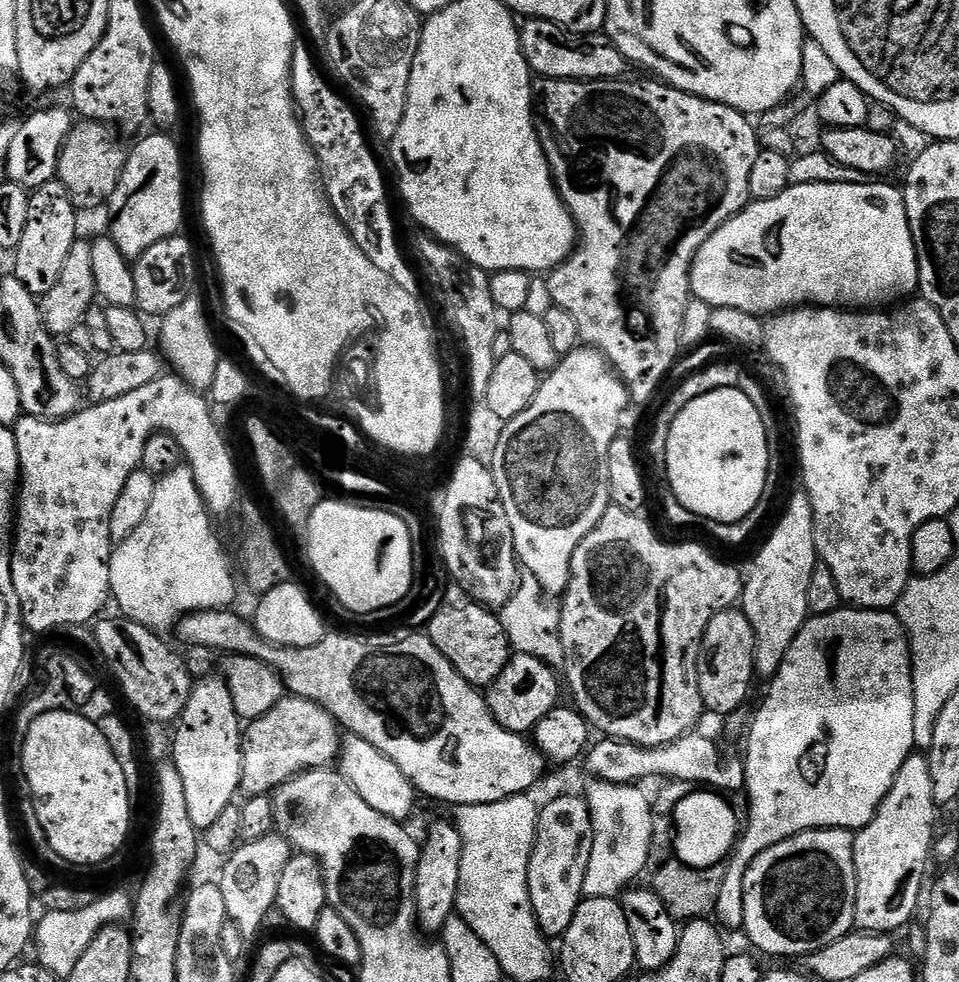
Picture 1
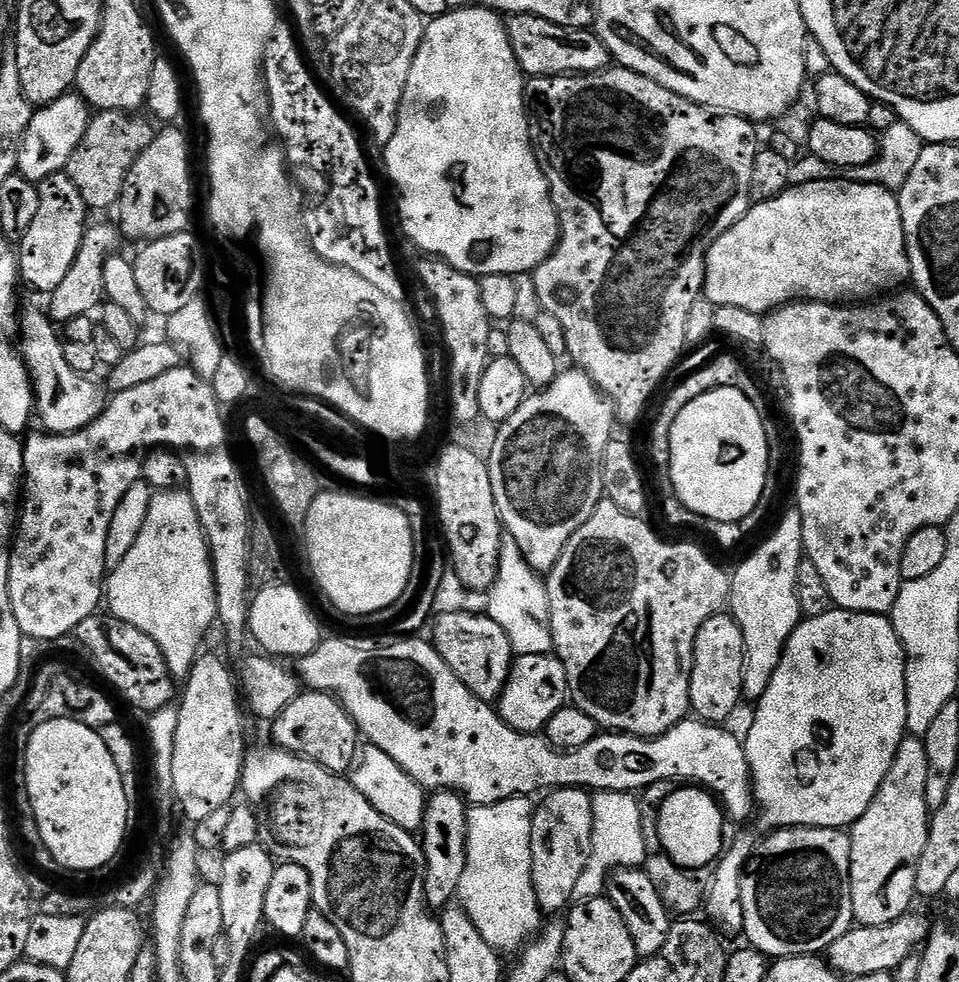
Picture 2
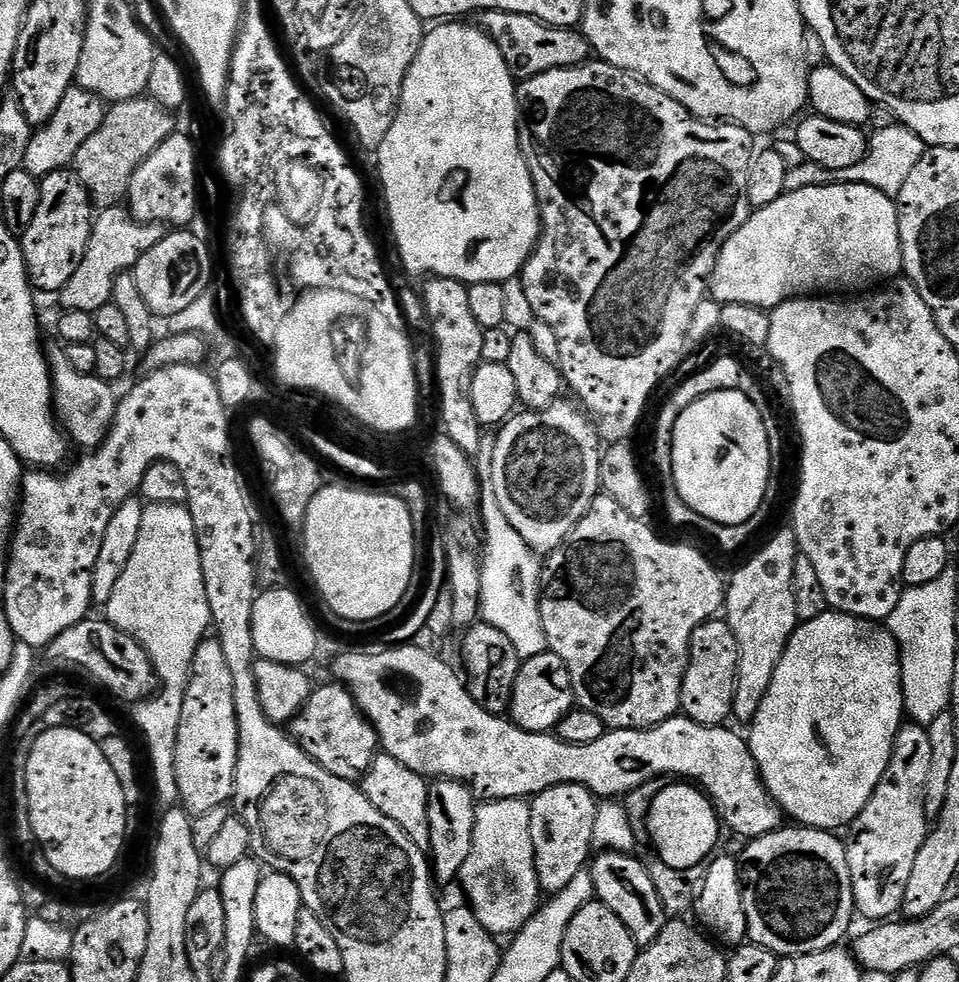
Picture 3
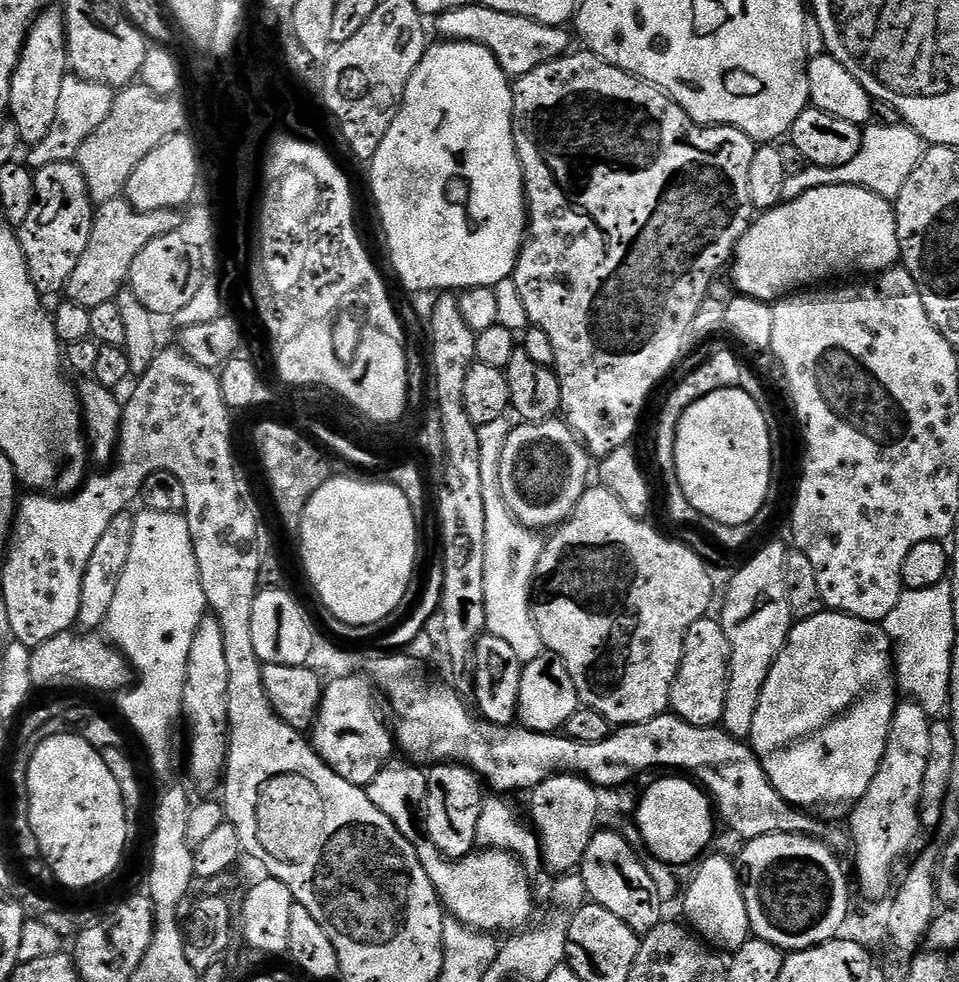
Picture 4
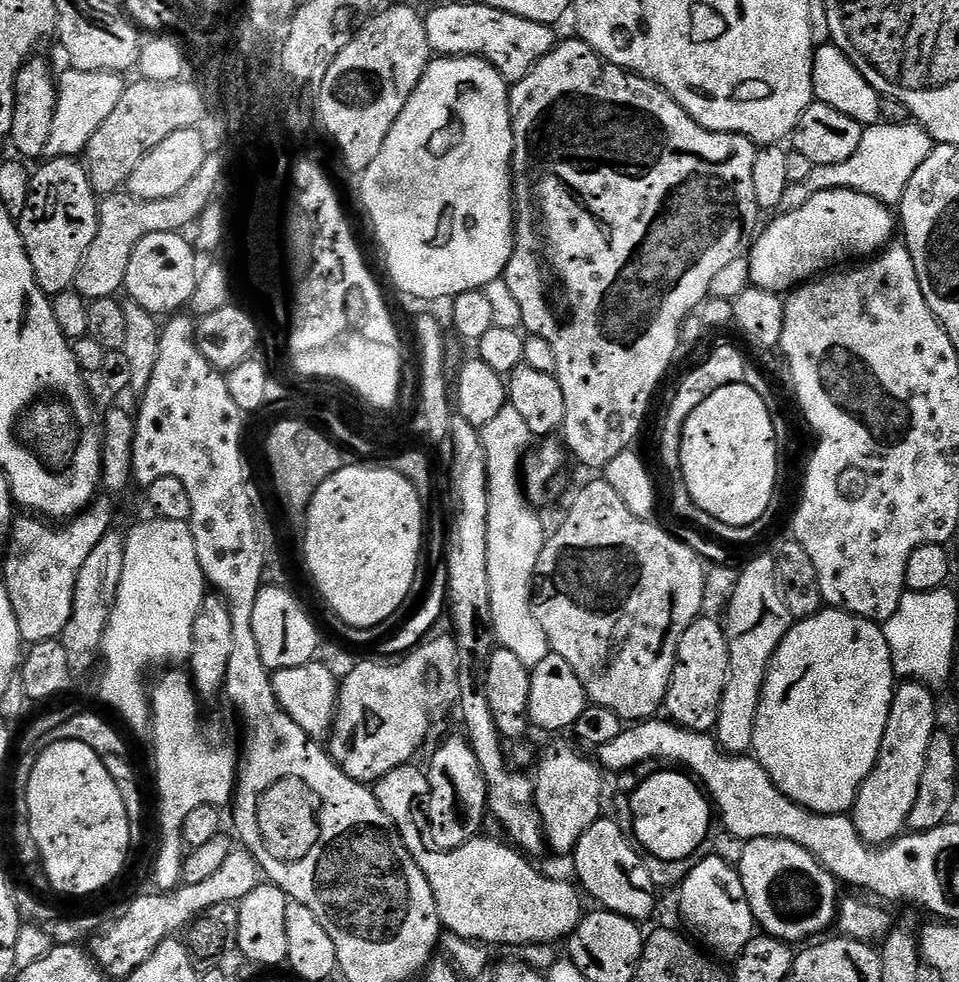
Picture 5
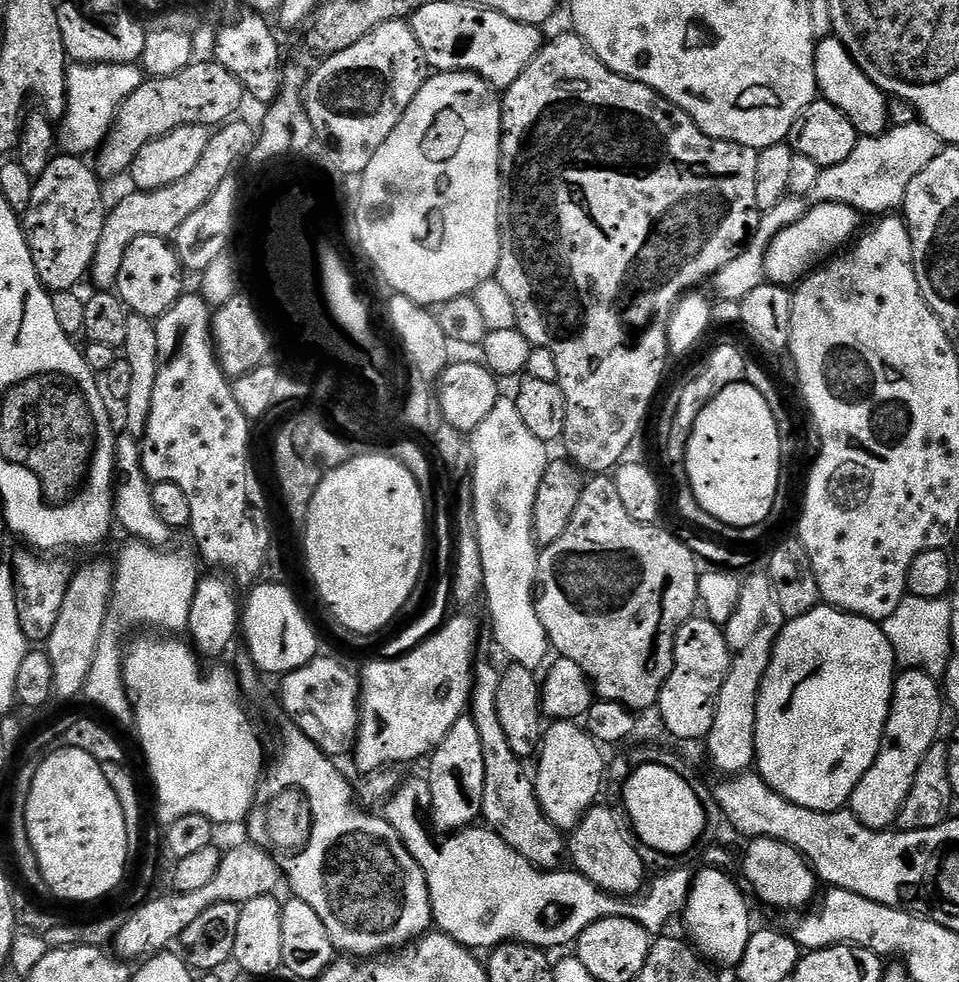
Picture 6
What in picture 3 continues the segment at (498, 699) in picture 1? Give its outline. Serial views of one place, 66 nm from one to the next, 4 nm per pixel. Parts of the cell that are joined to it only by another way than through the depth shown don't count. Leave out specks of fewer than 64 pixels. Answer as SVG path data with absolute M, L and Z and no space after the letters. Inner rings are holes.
M547 651L537 656L527 657L518 670L518 678L514 682L514 694L510 719L527 732L547 732L559 729L562 718L572 711L576 704L576 695L572 689L570 670L566 670L566 662L558 658L558 654Z

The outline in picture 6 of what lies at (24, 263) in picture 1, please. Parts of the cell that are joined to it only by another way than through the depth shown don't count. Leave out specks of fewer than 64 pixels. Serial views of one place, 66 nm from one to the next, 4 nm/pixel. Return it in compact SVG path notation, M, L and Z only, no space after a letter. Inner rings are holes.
M67 154L53 155L50 166L46 166L43 174L35 177L30 206L22 213L22 227L34 258L34 270L38 270L38 278L49 293L73 291L77 287L76 283L89 275L94 250L98 250L98 238L102 238L106 215L104 192L100 184L101 177L97 176L95 167L87 159Z

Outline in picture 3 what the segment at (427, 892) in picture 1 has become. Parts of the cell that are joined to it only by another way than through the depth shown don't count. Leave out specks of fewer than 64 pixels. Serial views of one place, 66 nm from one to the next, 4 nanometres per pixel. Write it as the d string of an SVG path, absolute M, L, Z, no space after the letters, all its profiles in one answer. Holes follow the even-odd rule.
M432 780L428 785L428 825L430 826L430 867L435 879L444 884L455 881L470 858L474 842L477 797L461 780Z

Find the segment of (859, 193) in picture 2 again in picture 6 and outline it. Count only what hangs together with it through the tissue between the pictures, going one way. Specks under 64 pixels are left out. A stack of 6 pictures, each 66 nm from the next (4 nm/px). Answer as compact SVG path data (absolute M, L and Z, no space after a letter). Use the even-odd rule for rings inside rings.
M813 203L798 222L786 226L786 230L779 232L770 242L764 263L765 277L773 284L799 284L817 265L839 253L861 231L860 220L861 213L845 204Z

